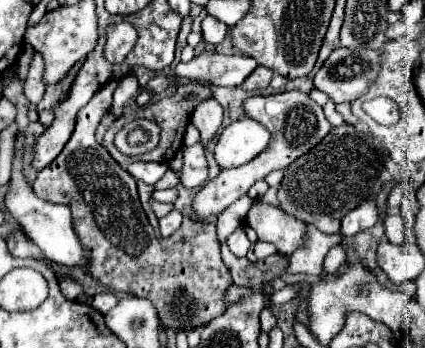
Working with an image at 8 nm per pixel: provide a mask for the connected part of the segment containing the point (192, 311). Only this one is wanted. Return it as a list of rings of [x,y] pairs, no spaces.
[[[121,79],[109,81],[109,85],[103,85],[93,99],[77,113],[77,125],[67,141],[65,149],[49,163],[45,169],[37,173],[37,181],[33,183],[33,191],[37,191],[39,199],[51,201],[51,203],[63,203],[71,207],[73,211],[73,227],[75,233],[81,239],[81,245],[89,253],[91,261],[87,265],[87,271],[105,287],[115,289],[115,291],[125,291],[141,299],[149,299],[159,313],[159,319],[163,327],[179,327],[179,329],[195,329],[203,327],[211,319],[223,315],[225,305],[223,305],[223,293],[231,283],[231,273],[221,261],[219,255],[219,243],[215,235],[215,223],[213,221],[193,221],[193,219],[183,219],[181,229],[179,229],[179,239],[173,241],[159,241],[153,235],[153,227],[149,225],[139,197],[137,197],[137,185],[135,179],[95,141],[95,129],[97,123],[105,113],[109,113],[111,107],[111,95],[115,87],[119,85]]]

